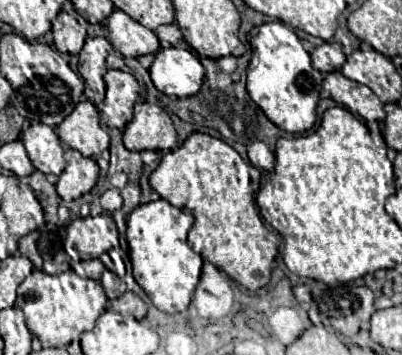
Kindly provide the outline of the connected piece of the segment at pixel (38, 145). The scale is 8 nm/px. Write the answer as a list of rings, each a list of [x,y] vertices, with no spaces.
[[[34,119],[30,122],[30,127],[22,131],[20,141],[26,147],[32,165],[40,173],[60,175],[64,171],[64,149],[52,127]]]

